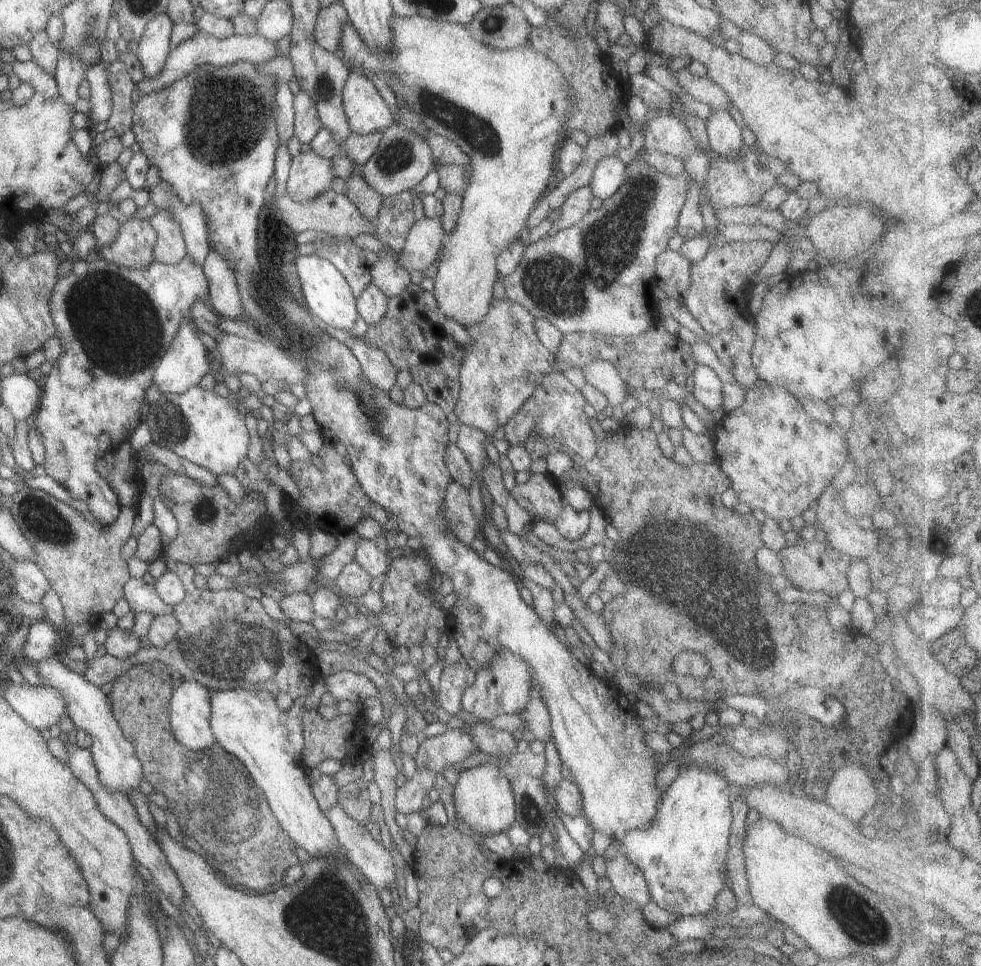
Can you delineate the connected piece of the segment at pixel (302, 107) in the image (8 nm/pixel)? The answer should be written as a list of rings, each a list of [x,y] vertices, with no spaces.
[[[300,90],[292,98],[292,109],[294,112],[293,136],[300,144],[308,143],[322,127],[316,108],[313,106],[313,99]]]

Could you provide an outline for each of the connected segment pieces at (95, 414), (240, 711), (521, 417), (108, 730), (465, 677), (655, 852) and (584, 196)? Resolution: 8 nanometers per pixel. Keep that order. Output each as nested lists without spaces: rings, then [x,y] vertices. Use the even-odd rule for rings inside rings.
[[[99,255],[90,256],[85,259],[76,259],[73,266],[67,274],[59,276],[57,282],[52,286],[48,307],[52,323],[55,327],[54,334],[60,340],[62,353],[54,360],[51,370],[47,376],[43,376],[40,384],[40,399],[38,407],[34,412],[34,426],[41,434],[41,442],[44,448],[43,468],[45,475],[52,478],[57,484],[60,484],[71,495],[71,498],[83,500],[88,506],[89,512],[95,520],[103,526],[110,525],[115,517],[119,514],[121,506],[117,495],[112,491],[109,483],[102,478],[96,471],[95,463],[97,459],[109,451],[115,450],[121,442],[128,440],[135,428],[142,422],[140,421],[139,406],[144,401],[144,392],[147,387],[152,384],[152,376],[154,368],[158,360],[165,354],[169,348],[170,340],[180,327],[180,322],[187,319],[191,303],[196,300],[208,298],[208,286],[202,273],[202,263],[196,263],[190,256],[185,255],[176,265],[164,265],[152,260],[147,268],[144,269],[128,269],[125,267],[117,267],[100,258]]]
[[[323,676],[319,678],[309,689],[308,695],[293,699],[287,710],[279,710],[275,704],[274,694],[269,691],[257,691],[247,689],[208,690],[210,715],[209,728],[213,738],[221,748],[243,764],[252,781],[261,790],[271,814],[286,832],[286,835],[301,847],[310,857],[329,856],[347,861],[344,856],[344,848],[335,838],[333,829],[327,817],[320,811],[315,797],[310,791],[307,776],[303,773],[304,767],[300,764],[300,754],[304,745],[302,735],[302,714],[309,709],[315,709],[319,704],[319,698],[326,692]]]
[[[557,370],[544,374],[529,398],[515,411],[502,426],[505,440],[511,446],[522,445],[531,434],[551,438],[556,446],[567,450],[571,456],[589,460],[595,454],[596,440],[587,423],[590,412],[583,395]]]
[[[20,654],[14,661],[13,667],[20,672],[27,685],[51,687],[61,693],[67,716],[72,720],[76,729],[84,730],[89,735],[89,749],[99,782],[108,791],[127,794],[131,789],[137,788],[138,790],[137,784],[143,778],[141,763],[134,755],[131,743],[122,735],[119,725],[110,711],[107,696],[99,687],[89,684],[81,675],[67,670],[59,662],[57,656],[33,662]]]
[[[463,662],[443,666],[439,677],[438,692],[435,694],[437,706],[443,708],[450,716],[461,713],[460,698],[463,689],[473,682],[475,675],[474,670],[465,668]]]
[[[679,766],[677,776],[661,792],[652,823],[644,829],[628,830],[620,843],[615,844],[615,854],[624,856],[641,871],[650,899],[677,917],[711,912],[715,896],[727,886],[725,855],[732,823],[728,786],[728,782],[710,767]]]
[[[589,185],[570,192],[557,210],[559,213],[557,220],[552,221],[551,227],[546,234],[555,234],[557,231],[575,224],[586,212],[589,212],[589,202],[592,197]]]

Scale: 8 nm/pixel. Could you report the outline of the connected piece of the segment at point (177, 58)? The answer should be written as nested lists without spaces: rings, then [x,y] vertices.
[[[195,31],[189,38],[180,42],[175,48],[172,48],[161,67],[161,70],[152,77],[143,77],[137,85],[139,96],[149,93],[156,93],[162,88],[169,86],[172,82],[179,80],[188,72],[191,72],[200,64],[206,63],[213,66],[223,66],[234,62],[250,62],[254,65],[265,64],[268,60],[275,58],[277,52],[275,49],[279,47],[275,45],[275,41],[261,38],[257,35],[236,35],[218,39],[212,36],[207,36],[201,31]]]

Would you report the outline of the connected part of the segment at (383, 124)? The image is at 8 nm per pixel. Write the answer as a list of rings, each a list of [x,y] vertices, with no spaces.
[[[350,72],[341,91],[342,109],[352,133],[382,131],[395,122],[376,86],[361,73]]]

